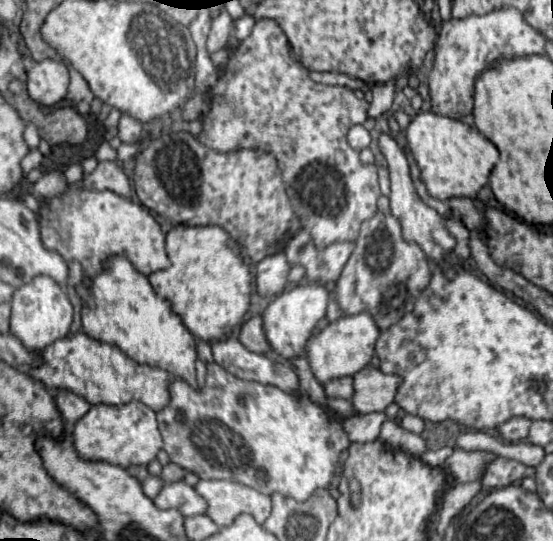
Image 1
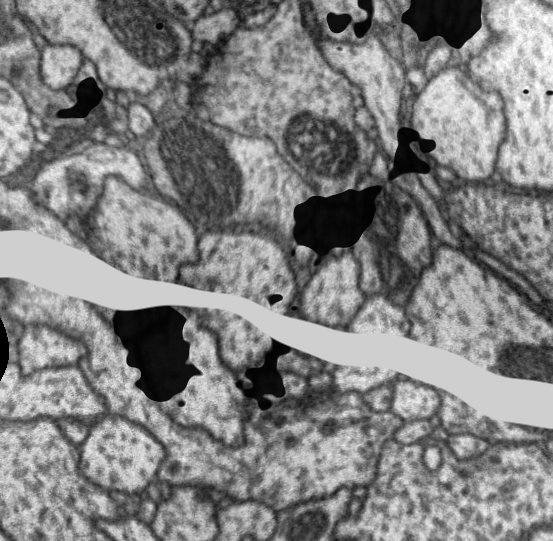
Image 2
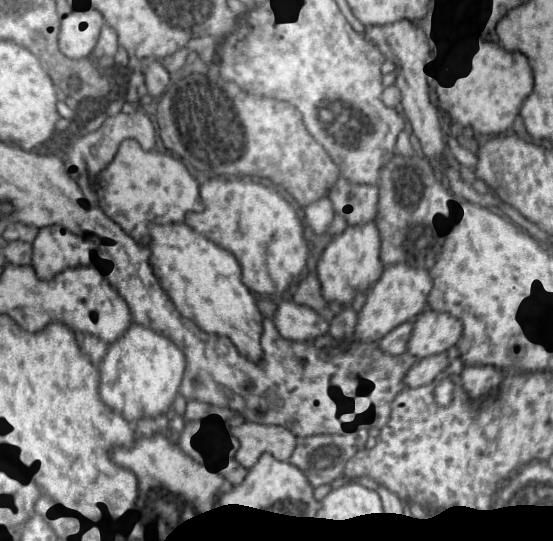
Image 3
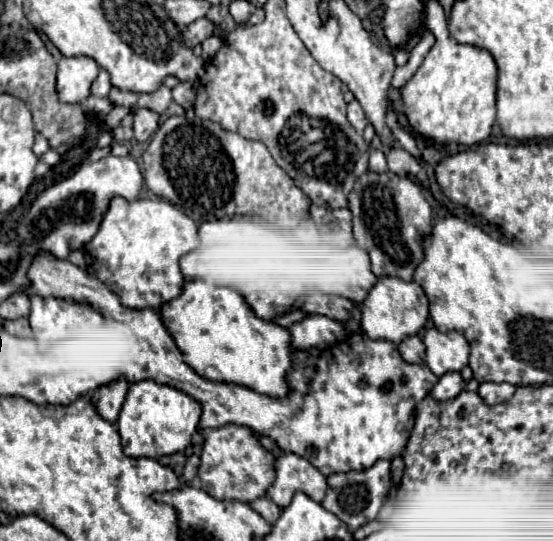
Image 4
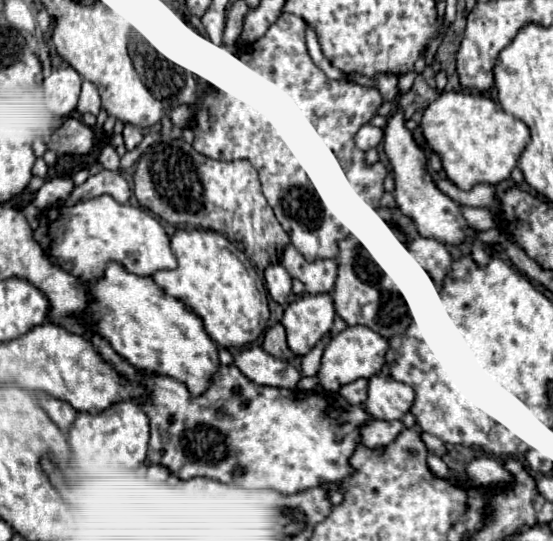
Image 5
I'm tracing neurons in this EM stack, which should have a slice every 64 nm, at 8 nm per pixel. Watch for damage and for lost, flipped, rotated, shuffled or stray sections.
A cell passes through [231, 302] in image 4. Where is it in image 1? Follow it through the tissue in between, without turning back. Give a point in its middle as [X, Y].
[126, 309]

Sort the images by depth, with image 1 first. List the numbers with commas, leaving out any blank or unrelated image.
1, 5, 3, 2, 4

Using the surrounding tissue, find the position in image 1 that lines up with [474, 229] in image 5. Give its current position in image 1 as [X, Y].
[448, 236]

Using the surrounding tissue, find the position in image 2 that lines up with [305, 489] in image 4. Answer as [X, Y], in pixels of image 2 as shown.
[258, 530]

